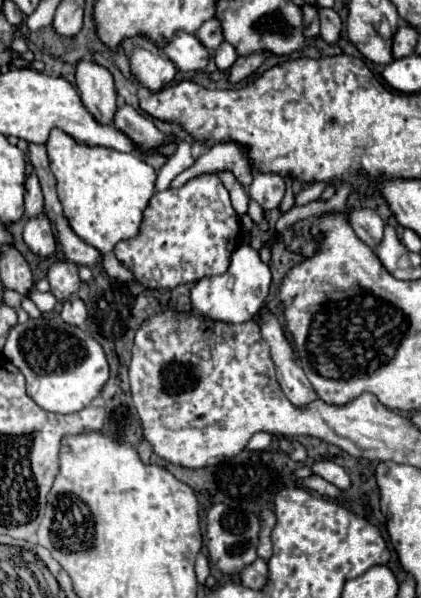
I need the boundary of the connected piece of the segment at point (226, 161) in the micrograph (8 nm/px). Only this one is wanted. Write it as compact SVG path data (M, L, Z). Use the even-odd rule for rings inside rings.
M216 142L212 144L188 170L184 170L180 176L172 180L172 188L184 186L188 180L200 176L200 174L212 174L220 170L230 170L234 176L248 186L254 176L254 166L248 160L248 152L242 144L236 142Z

